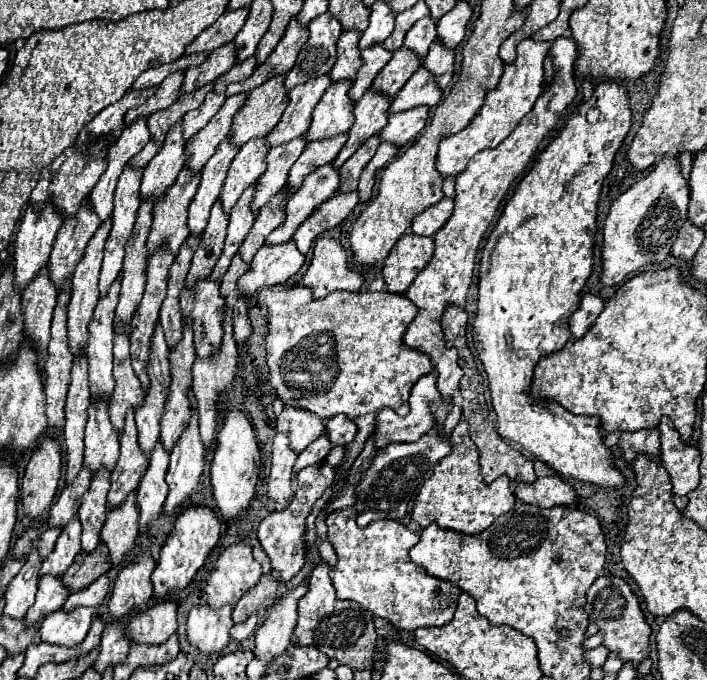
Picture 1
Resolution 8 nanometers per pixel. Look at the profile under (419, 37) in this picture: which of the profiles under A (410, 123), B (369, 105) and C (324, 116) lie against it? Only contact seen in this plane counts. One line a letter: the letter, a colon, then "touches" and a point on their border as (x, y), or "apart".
A: apart
B: apart
C: apart

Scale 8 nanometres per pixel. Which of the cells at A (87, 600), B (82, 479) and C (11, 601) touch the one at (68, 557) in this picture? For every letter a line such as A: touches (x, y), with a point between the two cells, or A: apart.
A: apart
B: touches (68, 521)
C: touches (39, 568)

